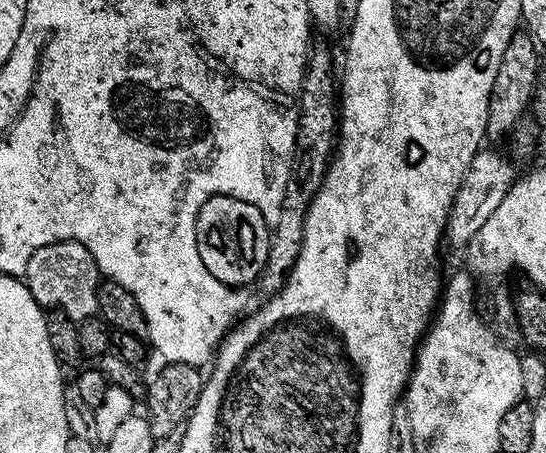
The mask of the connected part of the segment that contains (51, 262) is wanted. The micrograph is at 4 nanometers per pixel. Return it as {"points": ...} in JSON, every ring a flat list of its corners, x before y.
{"points":[[62,240,37,250,27,263,25,283,40,308,55,308,51,310,58,310,72,322,80,322,98,313,101,273,93,254,89,254,81,242]]}

